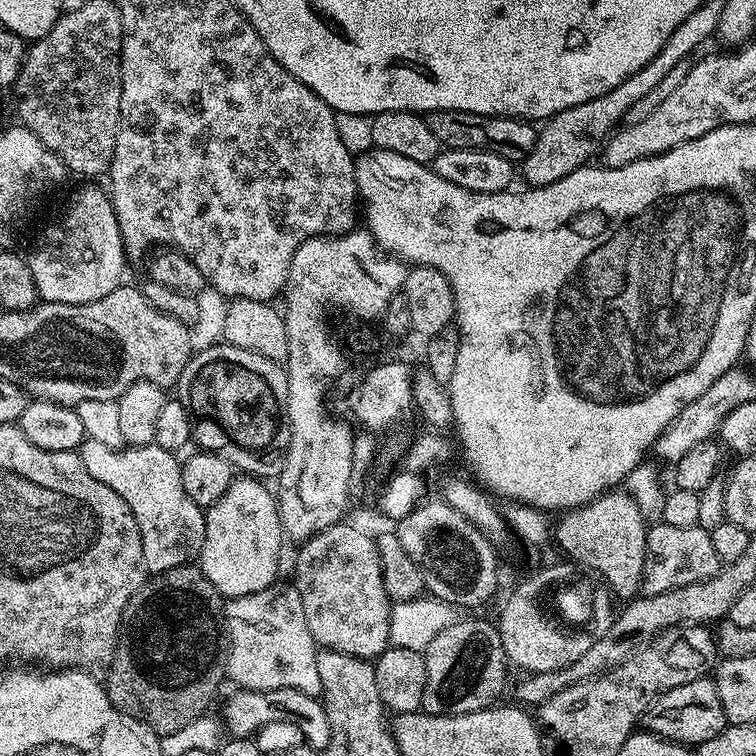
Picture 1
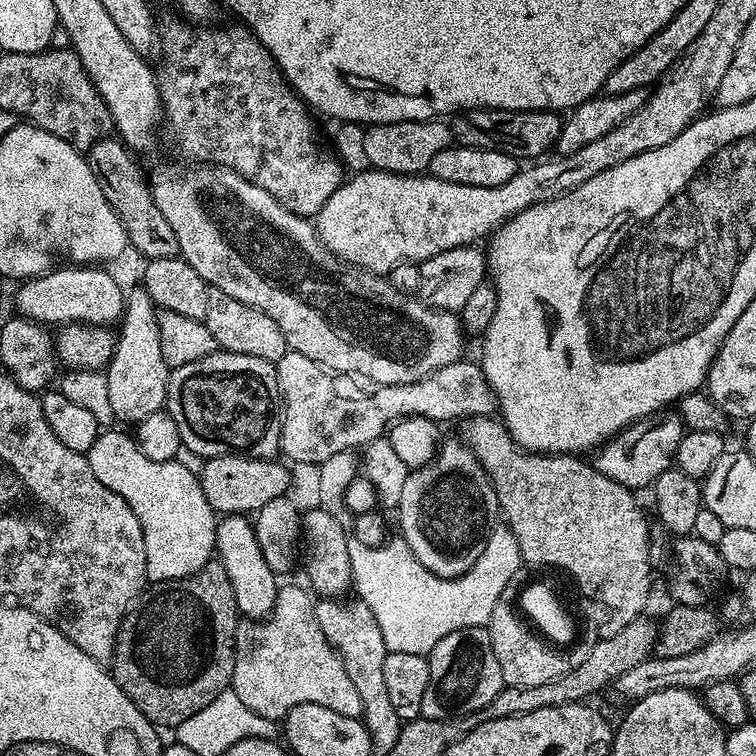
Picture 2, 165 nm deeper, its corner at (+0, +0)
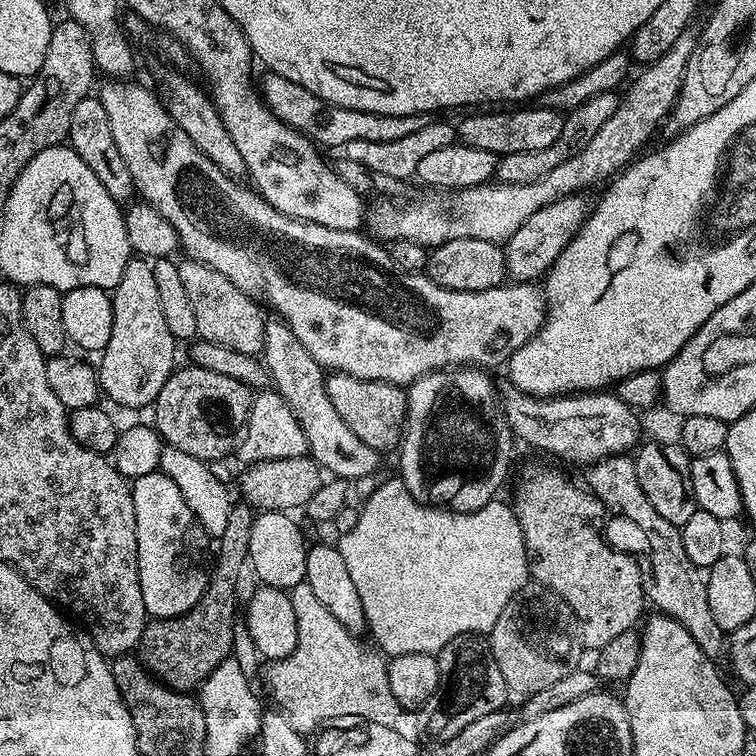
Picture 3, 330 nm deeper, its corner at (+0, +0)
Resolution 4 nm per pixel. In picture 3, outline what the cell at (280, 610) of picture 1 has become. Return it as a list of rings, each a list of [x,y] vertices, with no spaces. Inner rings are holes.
[[[300,583],[294,586],[290,595],[294,606],[294,618],[298,618],[298,646],[294,646],[294,654],[281,660],[271,661],[264,672],[268,692],[276,699],[275,707],[290,718],[290,726],[294,726],[294,730],[299,732],[312,734],[334,718],[347,716],[357,716],[379,724],[395,725],[396,715],[401,715],[402,709],[390,690],[385,657],[371,647],[368,649],[360,641],[361,637],[357,633],[346,630],[346,626],[342,626],[342,622],[338,622],[338,618],[334,618],[334,614],[330,614],[330,610],[326,610],[326,606],[318,602],[318,598],[314,598],[314,590],[310,590],[308,584]]]

